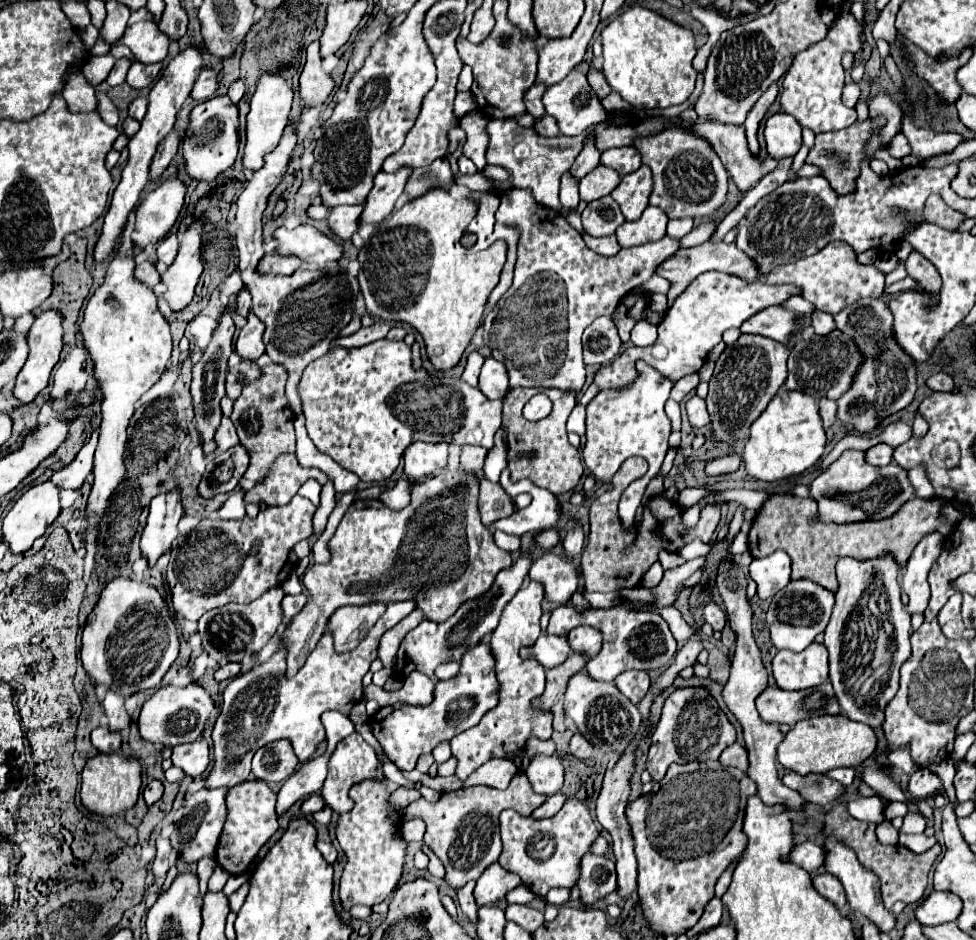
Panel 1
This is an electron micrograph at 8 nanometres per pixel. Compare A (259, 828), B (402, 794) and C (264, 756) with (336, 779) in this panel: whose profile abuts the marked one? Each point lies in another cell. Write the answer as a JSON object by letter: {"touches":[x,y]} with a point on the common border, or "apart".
{"A":"apart","B":"apart","C":"apart"}

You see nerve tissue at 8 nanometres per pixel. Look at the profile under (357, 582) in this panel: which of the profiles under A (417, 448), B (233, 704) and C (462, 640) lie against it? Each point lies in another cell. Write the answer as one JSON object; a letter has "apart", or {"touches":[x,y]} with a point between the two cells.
{"A":{"touches":[432,475]},"B":{"touches":[304,660]},"C":{"touches":[469,599]}}

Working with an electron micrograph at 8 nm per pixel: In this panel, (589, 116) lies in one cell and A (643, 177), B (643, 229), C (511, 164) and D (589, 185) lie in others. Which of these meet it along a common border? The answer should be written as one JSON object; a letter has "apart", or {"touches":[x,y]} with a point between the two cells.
{"A":"apart","B":"apart","C":{"touches":[574,135]},"D":"apart"}

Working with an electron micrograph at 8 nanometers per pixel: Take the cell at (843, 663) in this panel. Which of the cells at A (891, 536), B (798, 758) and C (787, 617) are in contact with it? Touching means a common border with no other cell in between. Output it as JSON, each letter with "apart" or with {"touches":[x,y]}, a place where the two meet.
{"A":{"touches":[861,559]},"B":{"touches":[857,721]},"C":{"touches":[831,612]}}

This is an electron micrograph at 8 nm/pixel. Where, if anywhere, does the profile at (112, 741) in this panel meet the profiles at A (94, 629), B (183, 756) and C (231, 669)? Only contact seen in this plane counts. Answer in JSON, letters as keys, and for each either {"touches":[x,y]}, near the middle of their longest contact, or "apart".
{"A":{"touches":[114,730]},"B":"apart","C":"apart"}

